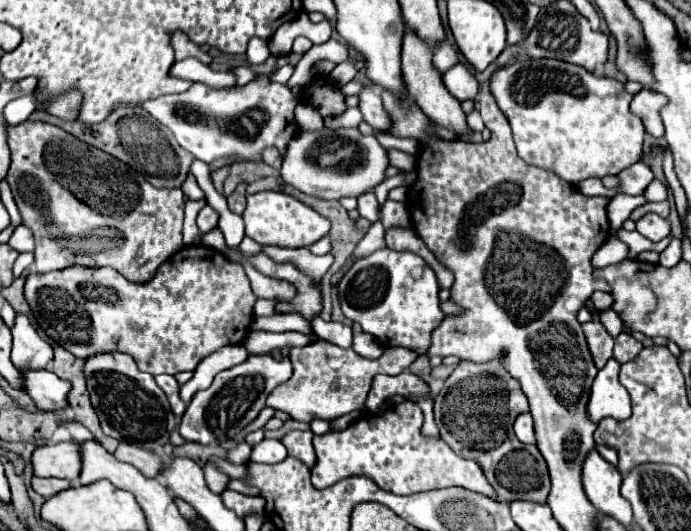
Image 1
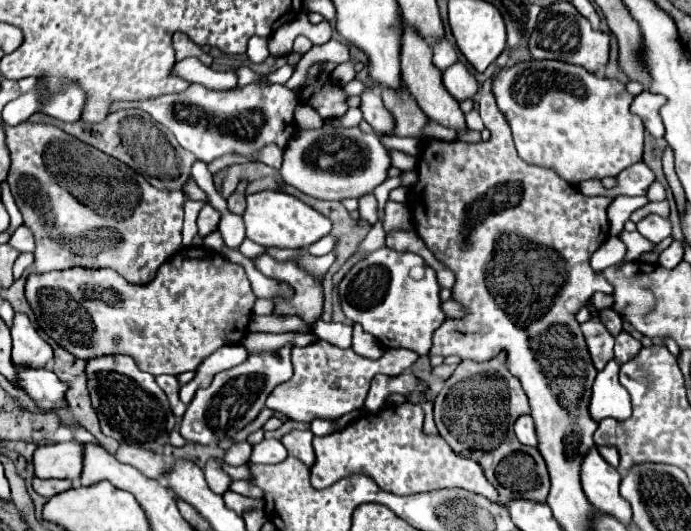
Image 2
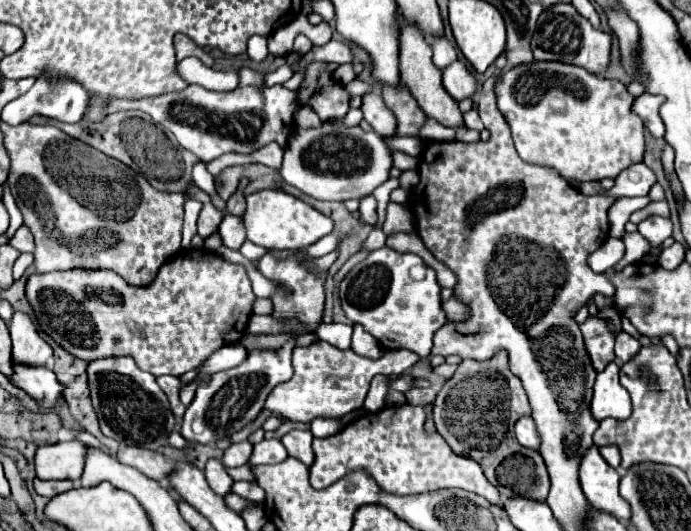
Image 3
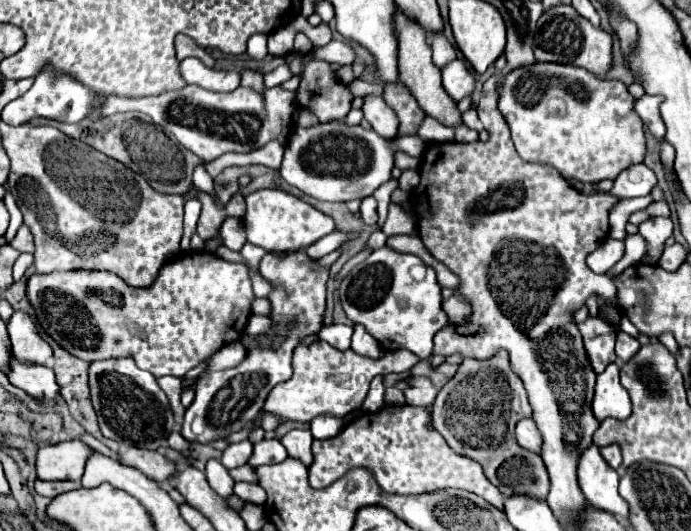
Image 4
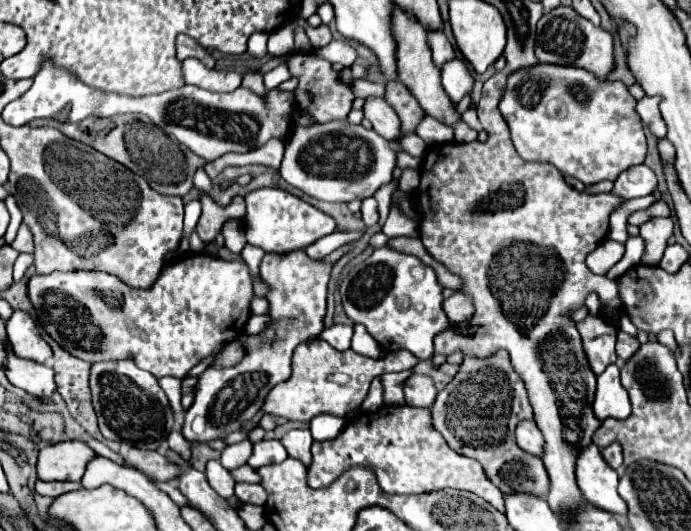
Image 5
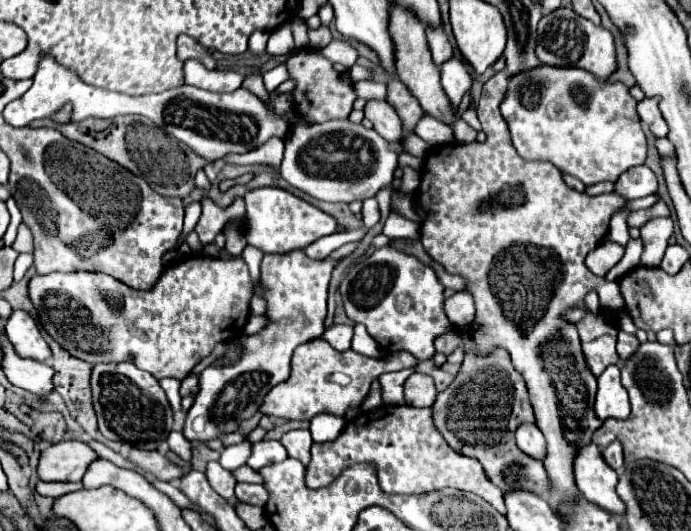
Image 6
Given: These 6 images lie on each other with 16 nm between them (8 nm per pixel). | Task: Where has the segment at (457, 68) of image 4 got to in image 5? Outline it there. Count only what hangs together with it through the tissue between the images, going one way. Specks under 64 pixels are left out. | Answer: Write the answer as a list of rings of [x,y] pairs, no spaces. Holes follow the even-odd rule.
[[[454,58],[452,62],[444,64],[444,68],[442,68],[442,86],[444,86],[446,94],[452,98],[452,102],[458,104],[466,94],[472,94],[474,78],[468,72],[466,64],[462,60]]]

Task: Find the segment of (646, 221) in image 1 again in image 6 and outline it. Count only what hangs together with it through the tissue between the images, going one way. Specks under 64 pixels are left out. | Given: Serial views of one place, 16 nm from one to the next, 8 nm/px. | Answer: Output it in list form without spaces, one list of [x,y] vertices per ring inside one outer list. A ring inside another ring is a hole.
[[[672,218],[648,220],[648,224],[640,228],[640,236],[644,240],[644,254],[640,258],[640,264],[650,268],[658,266],[668,246],[668,238],[672,236]]]

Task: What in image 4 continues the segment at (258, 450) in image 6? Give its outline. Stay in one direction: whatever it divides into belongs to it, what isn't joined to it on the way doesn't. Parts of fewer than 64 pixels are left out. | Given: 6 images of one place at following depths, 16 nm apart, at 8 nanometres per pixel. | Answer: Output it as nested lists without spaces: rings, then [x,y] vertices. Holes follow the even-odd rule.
[[[262,440],[254,446],[254,452],[248,460],[250,466],[262,466],[262,464],[276,464],[286,460],[286,448],[282,446],[280,440]]]

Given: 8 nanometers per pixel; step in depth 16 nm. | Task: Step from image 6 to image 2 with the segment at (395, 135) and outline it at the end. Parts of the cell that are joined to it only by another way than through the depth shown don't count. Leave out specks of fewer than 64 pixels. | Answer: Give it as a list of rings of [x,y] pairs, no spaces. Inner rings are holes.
[[[366,88],[360,94],[360,110],[364,114],[364,120],[374,128],[378,134],[392,134],[394,120],[390,112],[384,108],[380,92],[374,88]]]

